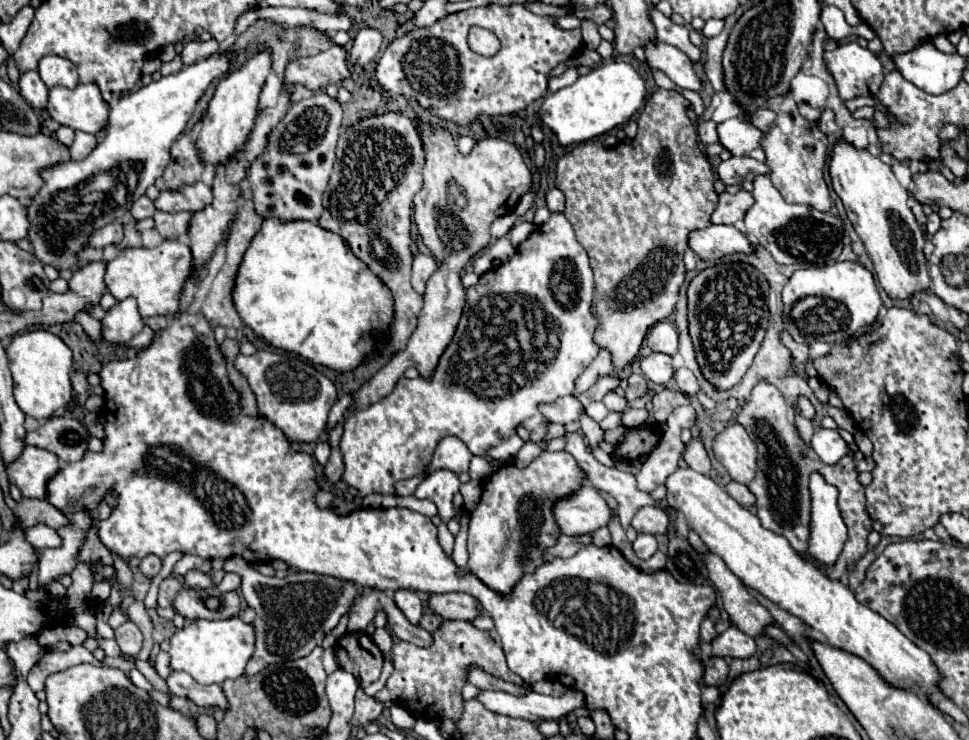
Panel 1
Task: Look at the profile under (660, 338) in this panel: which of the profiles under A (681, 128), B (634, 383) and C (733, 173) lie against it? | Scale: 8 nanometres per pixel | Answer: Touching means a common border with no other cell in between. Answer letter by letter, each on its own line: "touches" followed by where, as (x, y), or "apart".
A: touches (652, 326)
B: apart
C: apart

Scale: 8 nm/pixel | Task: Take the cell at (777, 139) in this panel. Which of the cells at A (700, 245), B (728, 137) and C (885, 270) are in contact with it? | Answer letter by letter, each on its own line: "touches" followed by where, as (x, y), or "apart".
A: apart
B: touches (762, 147)
C: touches (828, 154)

